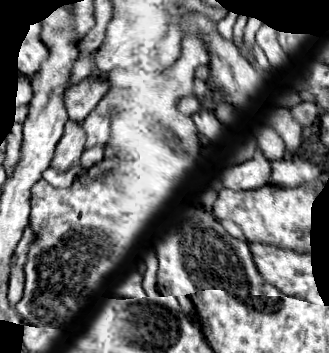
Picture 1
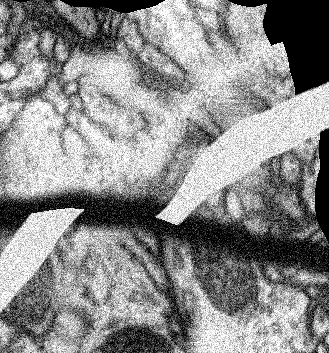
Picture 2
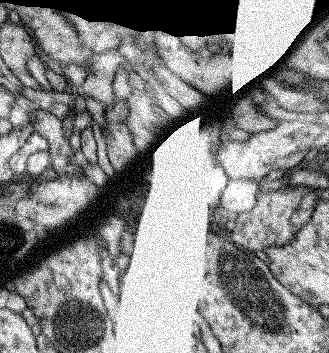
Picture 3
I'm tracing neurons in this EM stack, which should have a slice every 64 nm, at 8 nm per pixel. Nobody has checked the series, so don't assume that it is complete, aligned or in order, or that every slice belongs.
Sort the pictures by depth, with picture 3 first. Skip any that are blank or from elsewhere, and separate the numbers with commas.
3, 1, 2

